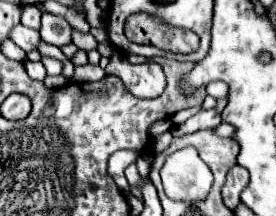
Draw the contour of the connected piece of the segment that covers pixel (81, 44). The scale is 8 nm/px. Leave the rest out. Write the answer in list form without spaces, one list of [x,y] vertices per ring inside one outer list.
[[[72,31],[72,43],[78,47],[78,49],[84,49],[84,51],[90,51],[90,49],[96,49],[98,47],[98,41],[90,35],[90,33],[78,33],[78,31]]]

